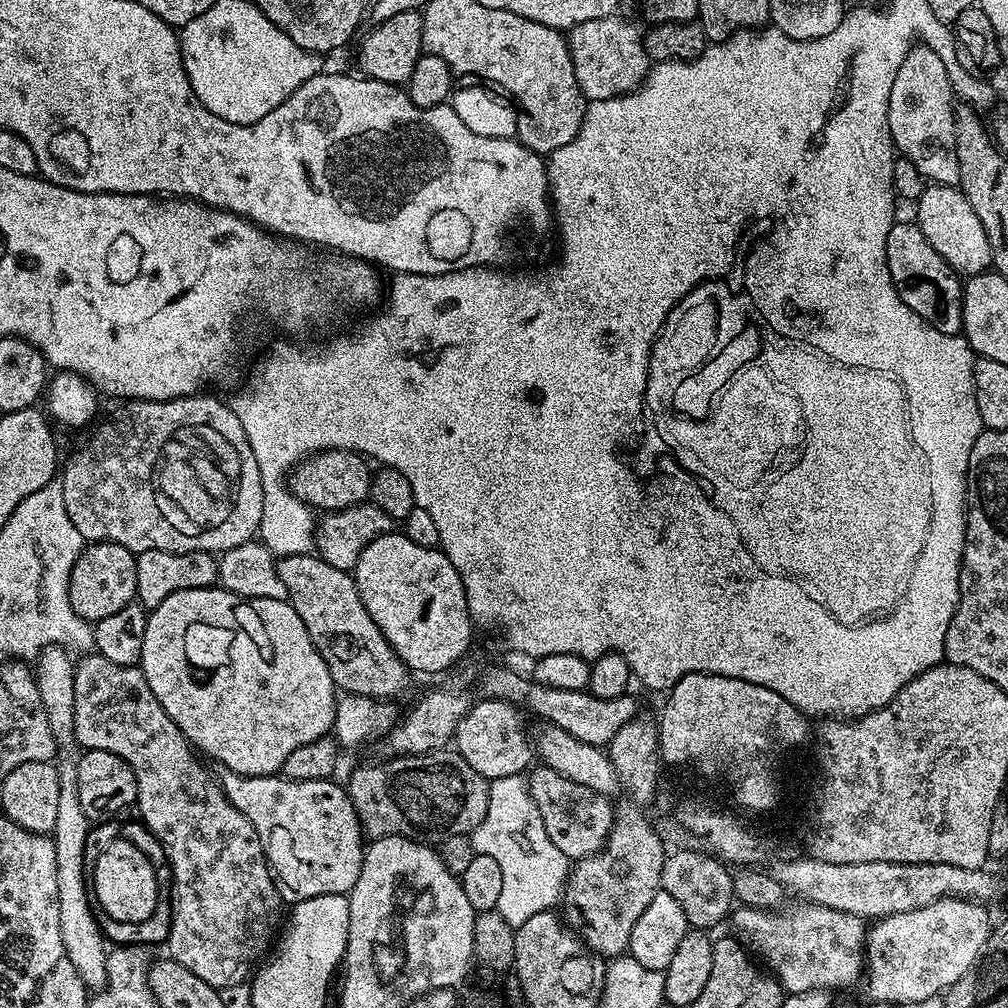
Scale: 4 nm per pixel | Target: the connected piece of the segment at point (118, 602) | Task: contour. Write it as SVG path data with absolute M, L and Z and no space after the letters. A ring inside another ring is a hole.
M109 540L89 543L80 551L80 557L74 562L74 570L70 570L70 606L74 606L74 614L83 620L95 622L122 610L122 606L136 600L137 553L126 546L115 544Z

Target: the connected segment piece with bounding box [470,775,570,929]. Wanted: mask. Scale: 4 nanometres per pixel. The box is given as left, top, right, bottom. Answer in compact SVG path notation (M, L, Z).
M523 775L498 778L489 783L488 789L490 806L486 806L486 818L482 818L470 837L475 855L489 856L496 863L500 871L500 893L494 908L516 929L526 918L534 918L534 914L555 909L561 903L570 861L550 842L546 826L542 826L542 814L538 814L538 806L530 798L528 781Z

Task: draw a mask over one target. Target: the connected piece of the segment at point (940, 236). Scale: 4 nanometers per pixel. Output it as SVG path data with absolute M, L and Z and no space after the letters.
M931 183L925 187L914 208L914 222L920 227L922 234L926 234L926 242L930 242L930 246L934 246L934 250L938 250L942 258L946 258L957 276L977 276L979 272L992 268L990 238L986 238L986 226L982 226L981 219L959 187Z

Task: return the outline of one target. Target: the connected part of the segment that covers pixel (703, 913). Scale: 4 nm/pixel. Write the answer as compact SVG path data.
M690 848L671 851L665 857L660 884L661 891L670 894L678 902L689 927L697 931L707 931L723 923L733 909L733 875L715 856L699 851Z

